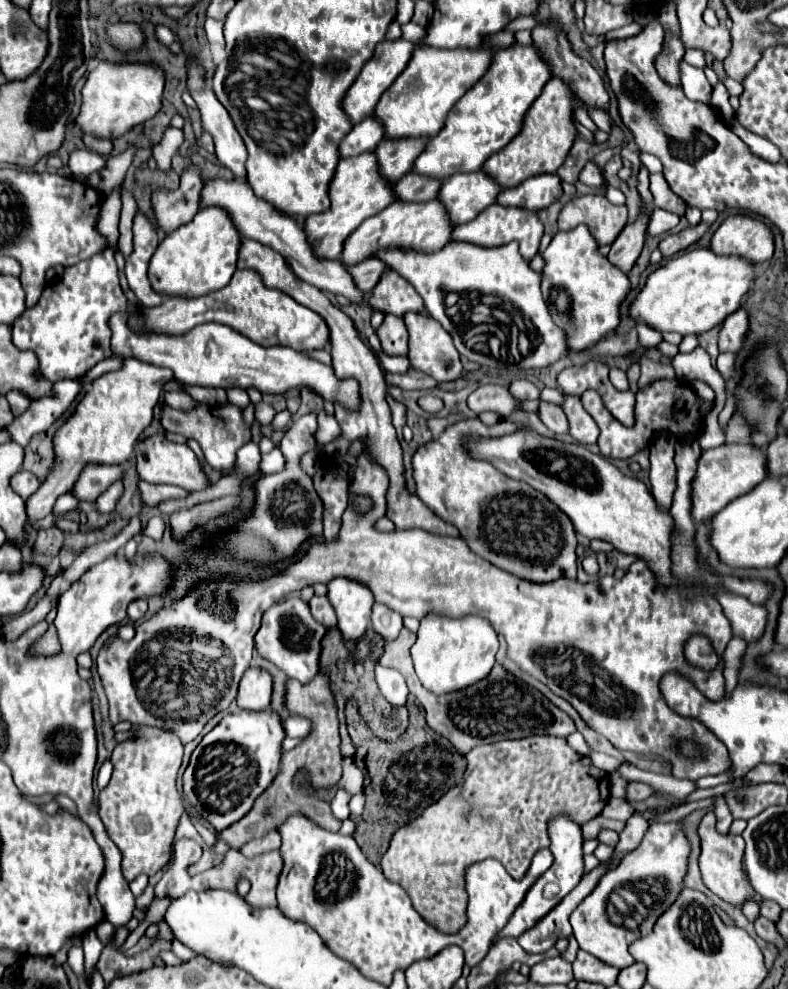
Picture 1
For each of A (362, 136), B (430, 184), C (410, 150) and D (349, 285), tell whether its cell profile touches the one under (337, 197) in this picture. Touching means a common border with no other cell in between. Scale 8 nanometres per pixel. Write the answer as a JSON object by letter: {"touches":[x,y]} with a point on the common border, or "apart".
{"A":{"touches":[357,155]},"B":{"touches":[393,192]},"C":{"touches":[378,169]},"D":{"touches":[311,248]}}

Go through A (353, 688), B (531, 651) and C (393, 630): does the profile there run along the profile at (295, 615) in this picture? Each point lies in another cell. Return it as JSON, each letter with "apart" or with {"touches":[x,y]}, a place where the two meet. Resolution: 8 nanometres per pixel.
{"A":{"touches":[320,650]},"B":{"touches":[263,614]},"C":"apart"}

